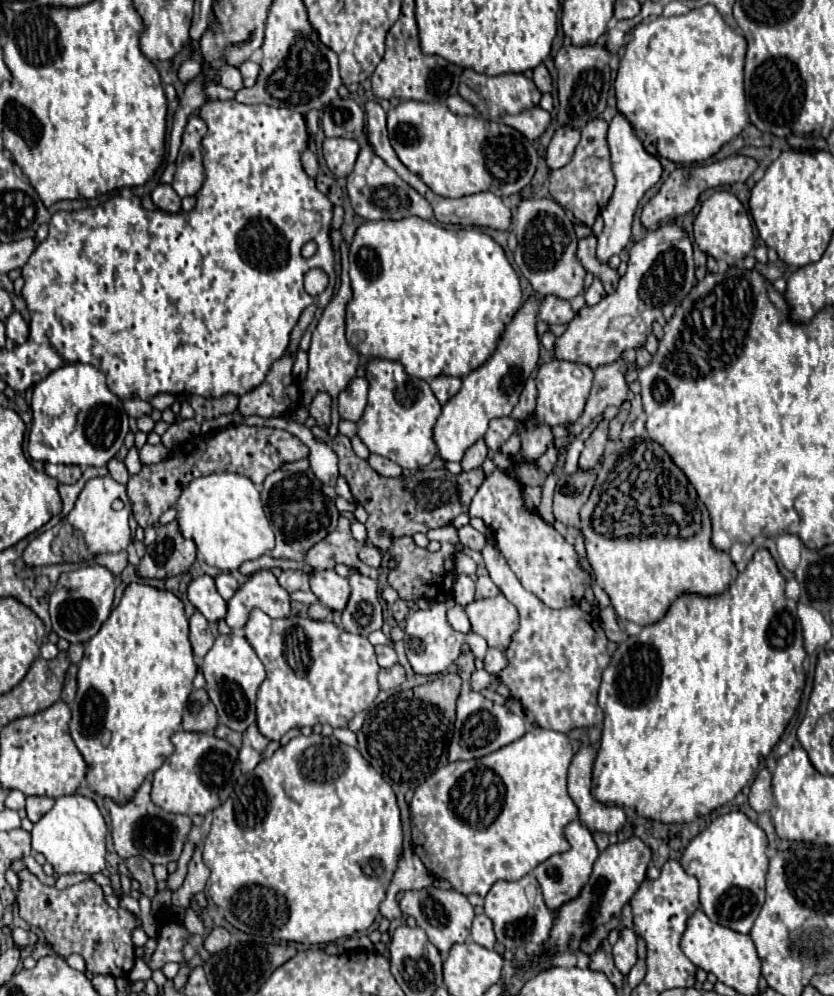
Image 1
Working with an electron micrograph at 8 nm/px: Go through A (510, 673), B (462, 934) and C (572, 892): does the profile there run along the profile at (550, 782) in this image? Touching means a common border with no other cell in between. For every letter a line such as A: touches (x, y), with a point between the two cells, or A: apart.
A: touches (548, 728)
B: touches (459, 892)
C: touches (558, 853)

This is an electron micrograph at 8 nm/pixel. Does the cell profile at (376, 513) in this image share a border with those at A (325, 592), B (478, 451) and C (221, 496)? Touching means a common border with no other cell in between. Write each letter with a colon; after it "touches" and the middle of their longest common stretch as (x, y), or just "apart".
A: apart
B: touches (471, 469)
C: apart

